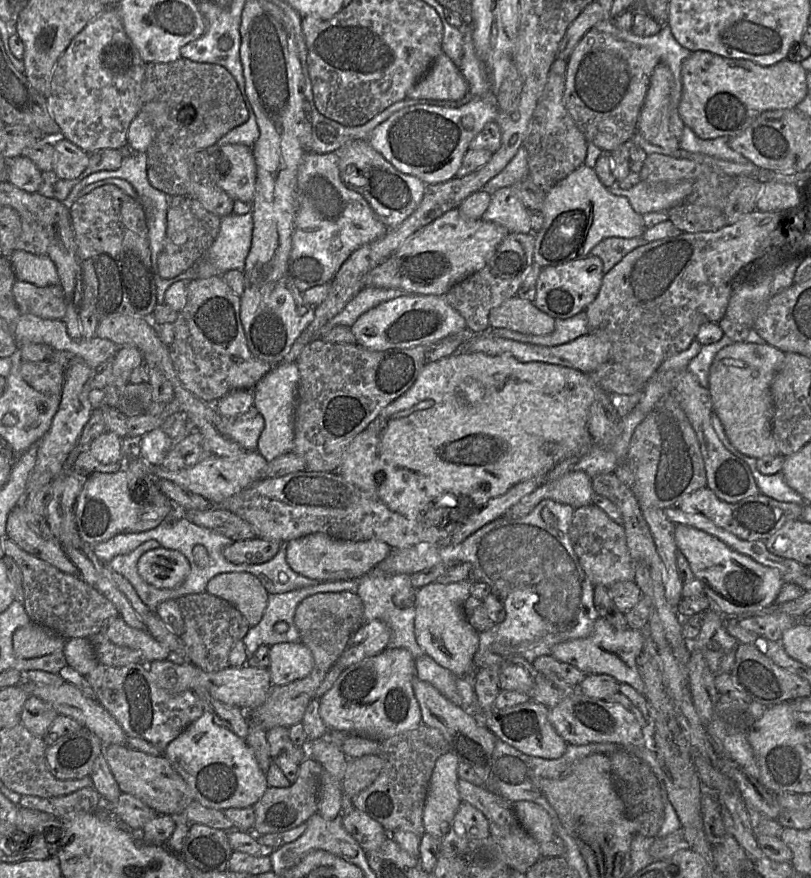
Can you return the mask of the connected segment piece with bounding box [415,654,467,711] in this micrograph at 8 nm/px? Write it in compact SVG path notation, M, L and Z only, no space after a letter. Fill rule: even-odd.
M423 654L415 659L415 676L433 685L448 700L467 711L456 686L456 676L428 655Z

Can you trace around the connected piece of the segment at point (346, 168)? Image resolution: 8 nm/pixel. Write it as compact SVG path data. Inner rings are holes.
M353 139L336 151L343 183L358 192L387 228L402 223L420 204L426 184L415 176L397 170L366 139Z

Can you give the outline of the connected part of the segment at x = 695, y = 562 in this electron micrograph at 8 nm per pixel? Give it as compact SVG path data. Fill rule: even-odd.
M675 525L674 539L677 550L688 560L694 577L702 582L703 594L723 616L740 618L775 603L785 583L776 569L757 563L717 538L690 526Z

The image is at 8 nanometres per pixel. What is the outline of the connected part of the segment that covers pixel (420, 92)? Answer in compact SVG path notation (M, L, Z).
M441 52L424 77L406 98L456 101L468 92L468 84L459 67Z

